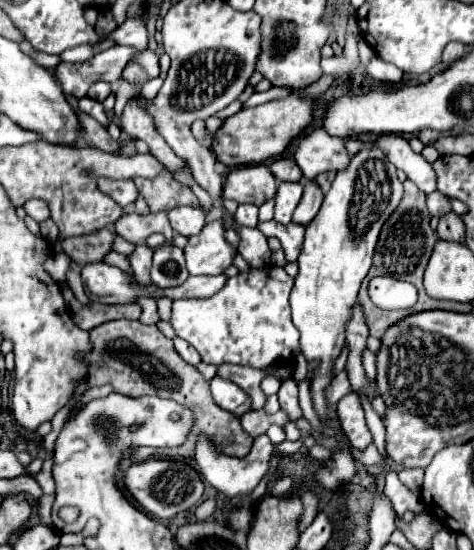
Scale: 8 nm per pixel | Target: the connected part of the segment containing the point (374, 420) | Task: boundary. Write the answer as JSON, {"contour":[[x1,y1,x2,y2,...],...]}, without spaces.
{"contour":[[359,395,359,398,365,412,366,424,373,437,373,443,377,447,379,453,386,457,385,429,383,423,376,411,372,409,369,399,367,399,365,395]]}

